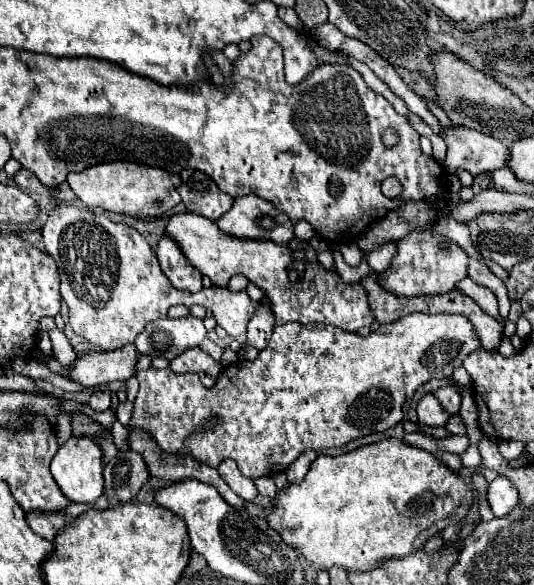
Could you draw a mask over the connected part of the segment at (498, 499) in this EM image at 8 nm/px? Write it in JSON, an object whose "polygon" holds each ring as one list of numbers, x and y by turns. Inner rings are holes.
{"polygon":[[498,475,488,485,486,499,488,499,494,515,496,517,504,517,504,515,508,515,516,507,516,503,518,503,518,491,516,491,516,487,504,475]]}

